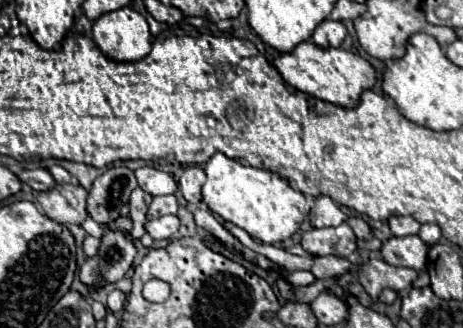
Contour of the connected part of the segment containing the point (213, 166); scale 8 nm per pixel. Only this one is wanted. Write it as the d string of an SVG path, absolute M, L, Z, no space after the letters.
M216 152L206 162L204 172L208 180L202 188L202 196L208 208L222 220L230 220L244 228L252 238L258 238L264 244L274 244L290 238L294 232L298 232L302 220L310 212L304 194L290 188L284 178L262 168L242 166L222 152Z

